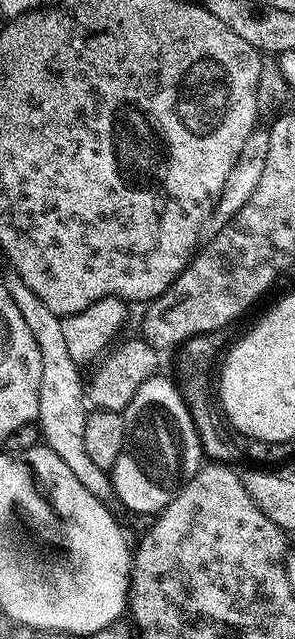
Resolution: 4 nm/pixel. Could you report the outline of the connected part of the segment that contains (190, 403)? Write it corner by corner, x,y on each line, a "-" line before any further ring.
232,327
211,330
203,334
195,334
187,338
182,344
177,345
173,360
172,379
177,385
179,394
191,414
191,422
195,426
197,436
201,440
202,453
210,461
219,464
236,465
236,460
243,456
243,448
237,445
235,433
228,420
225,419
225,412
221,408
221,367
229,357
229,349
235,343
234,329

